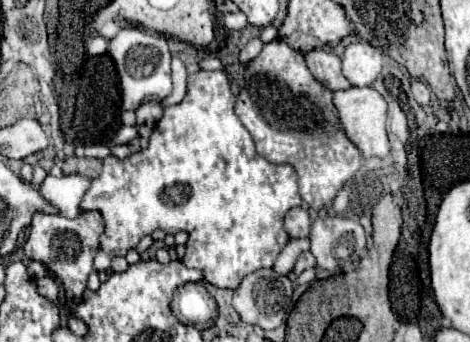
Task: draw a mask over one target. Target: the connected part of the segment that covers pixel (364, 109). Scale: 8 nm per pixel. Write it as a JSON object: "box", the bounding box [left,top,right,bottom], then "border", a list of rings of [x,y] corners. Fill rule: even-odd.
{"box":[334,87,390,157],"border":[[[350,87],[334,91],[334,103],[340,115],[340,129],[360,147],[360,153],[368,157],[386,157],[390,151],[388,135],[386,135],[386,101],[384,97],[372,87]]]}

